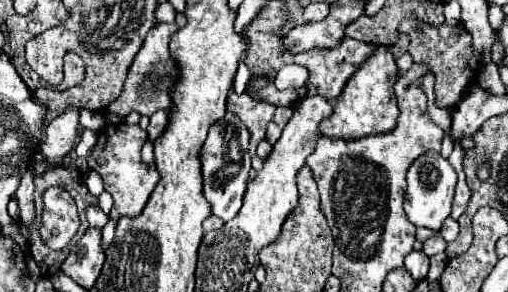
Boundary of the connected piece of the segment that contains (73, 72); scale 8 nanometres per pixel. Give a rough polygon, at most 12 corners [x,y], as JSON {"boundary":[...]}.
{"boundary":[[78,54],[64,56],[64,80],[66,90],[84,80],[84,62]]}

